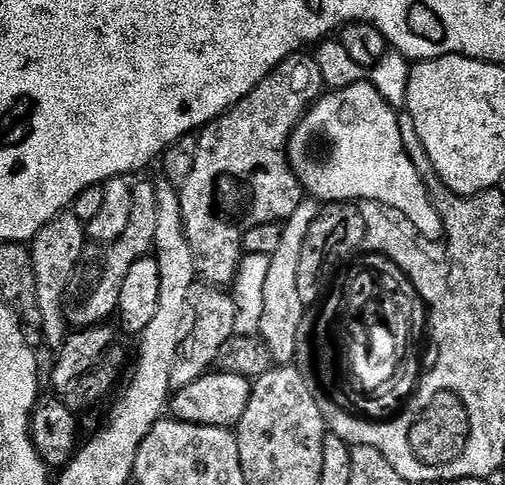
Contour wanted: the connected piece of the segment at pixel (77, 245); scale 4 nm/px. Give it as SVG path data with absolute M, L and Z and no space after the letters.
M71 211L60 213L32 238L30 248L38 283L38 307L44 320L44 345L55 351L70 332L68 320L64 317L64 299L68 296L68 284L86 248L85 222L78 220Z

